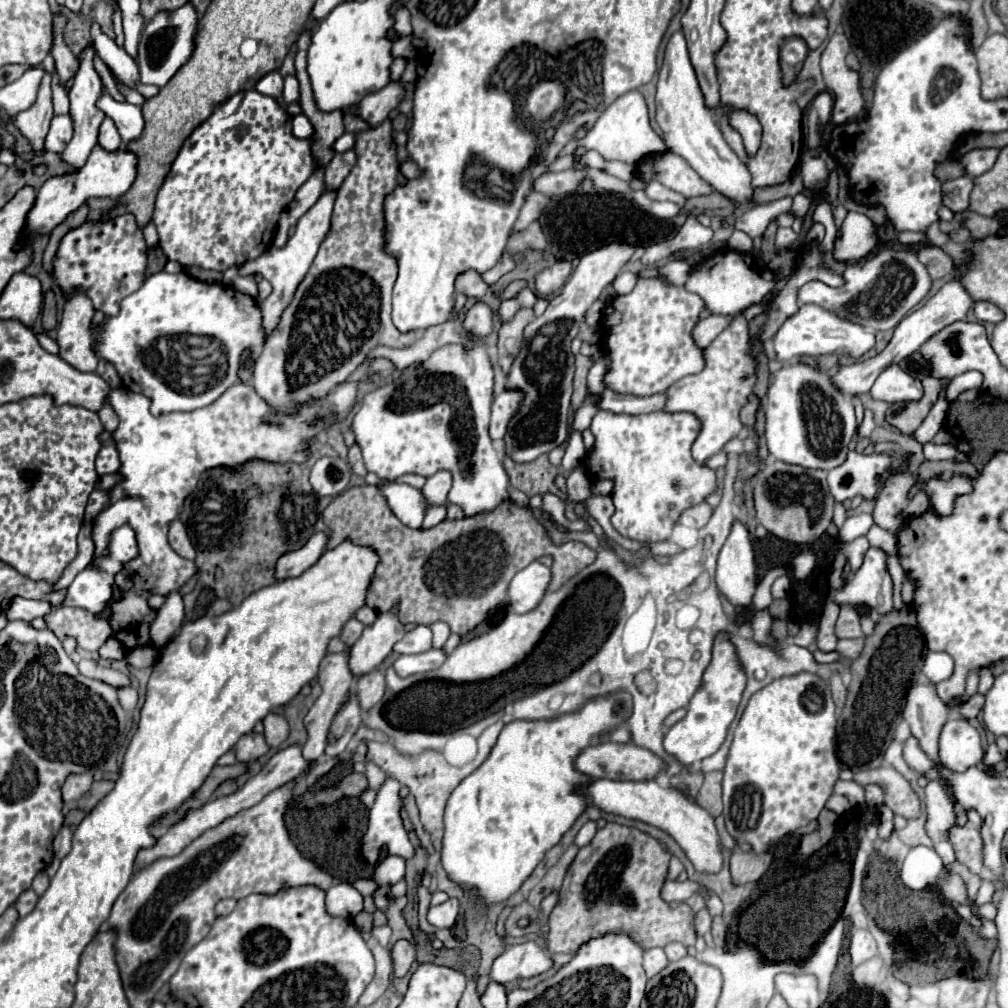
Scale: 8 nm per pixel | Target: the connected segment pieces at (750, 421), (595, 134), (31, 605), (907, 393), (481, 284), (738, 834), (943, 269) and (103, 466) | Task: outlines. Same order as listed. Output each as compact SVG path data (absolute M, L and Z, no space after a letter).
M750 396L750 400L748 400L748 404L742 408L742 412L740 412L740 418L742 418L742 422L746 424L746 426L754 426L754 414L756 414L756 410L758 410L758 404L760 404L760 400L756 398L756 396Z
M632 90L632 92L626 92L624 96L620 96L616 102L612 102L604 112L602 116L594 122L592 130L586 134L586 138L582 138L580 142L568 142L562 152L560 152L560 158L570 154L576 146L586 146L588 150L596 150L600 152L606 160L620 160L620 162L626 162L626 164L640 164L644 158L650 158L650 156L656 156L656 154L662 154L666 152L666 144L660 140L660 136L652 130L650 126L650 120L648 120L648 108L646 108L646 102L642 98L640 92Z
M14 598L6 616L8 620L24 620L30 622L34 618L42 618L50 612L50 604L42 600L26 600L26 598Z
M892 364L876 378L874 386L870 388L870 396L884 402L920 400L922 384L918 378L906 374L898 364Z
M460 272L456 276L456 294L466 294L468 298L482 298L488 290L488 284L482 280L480 272Z
M802 672L798 676L790 676L790 678L774 680L772 684L764 686L760 692L756 692L750 698L750 702L748 702L748 706L746 706L746 710L744 710L740 722L738 722L738 728L734 730L734 740L732 740L732 746L730 746L728 762L726 762L726 768L724 768L724 780L722 780L722 800L724 800L724 812L722 814L724 814L726 830L738 846L748 844L750 852L764 854L764 852L772 850L784 836L796 832L802 826L808 826L812 820L818 818L818 814L826 806L826 800L834 792L834 784L838 782L838 778L840 778L840 760L836 756L836 706L832 702L828 682L822 680L820 676L808 674L808 672Z
M924 246L918 250L918 260L928 268L930 278L942 278L946 274L952 274L952 260L948 254L944 254L944 250L936 248L936 246Z
M106 442L102 446L102 450L98 452L98 456L96 456L96 472L98 472L98 476L102 476L102 474L114 474L118 470L118 466L120 466L118 452L116 452L112 442Z

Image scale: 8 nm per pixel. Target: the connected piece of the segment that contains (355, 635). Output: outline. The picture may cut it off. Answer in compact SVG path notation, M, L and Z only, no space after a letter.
M352 618L352 620L348 620L348 622L346 622L346 626L344 626L344 630L342 630L340 638L342 638L342 640L348 644L348 646L352 646L352 644L354 644L354 642L360 638L362 630L364 630L362 622L358 622L356 618Z

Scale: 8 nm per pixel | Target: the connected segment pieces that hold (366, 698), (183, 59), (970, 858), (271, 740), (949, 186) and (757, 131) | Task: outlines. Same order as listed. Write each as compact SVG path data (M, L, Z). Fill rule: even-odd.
M374 670L366 676L360 676L356 682L356 694L362 710L370 710L372 704L376 704L384 696L384 674L380 670Z
M192 2L182 4L178 10L160 10L142 30L140 46L138 46L138 68L140 68L140 82L154 84L162 88L180 66L184 66L196 46L196 28L198 28L198 14Z
M954 824L950 828L950 842L956 852L956 860L964 864L972 874L982 874L984 864L982 864L982 836L976 828L964 824L958 826Z
M270 712L264 720L264 738L272 748L278 748L288 738L288 722L284 716Z
M960 176L954 180L948 180L942 184L942 198L944 206L948 206L954 214L966 212L970 204L970 192L974 188L974 182L970 176Z
M734 108L728 112L728 124L740 132L746 154L756 156L762 140L762 124L756 120L756 116L752 116L748 110Z

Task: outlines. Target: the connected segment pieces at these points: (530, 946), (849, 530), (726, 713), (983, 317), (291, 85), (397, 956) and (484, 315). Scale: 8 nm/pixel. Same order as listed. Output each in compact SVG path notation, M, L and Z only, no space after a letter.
M524 942L508 946L492 964L490 978L508 984L518 978L530 978L546 972L552 966L548 952L538 942Z
M856 514L856 516L850 516L850 518L846 518L846 522L844 522L842 530L840 530L840 538L844 542L852 542L854 538L866 534L872 524L874 524L872 522L872 514Z
M720 632L720 636L716 636L716 644L712 646L712 664L708 664L704 672L704 684L700 686L700 692L692 696L686 716L680 722L676 722L664 738L666 752L676 756L678 762L682 762L684 766L700 762L706 756L712 756L726 740L726 732L732 720L736 718L744 686L746 686L746 676L744 668L740 668L740 658L736 656L736 648L728 640L728 636Z
M976 302L974 314L980 322L992 322L992 324L998 324L1004 318L1004 312L998 306L994 306L992 302Z
M286 76L284 78L284 102L286 104L294 104L298 102L300 94L298 94L298 80L296 76Z
M400 938L392 944L390 952L392 952L392 960L394 960L394 976L404 976L410 970L412 962L416 960L416 944Z
M476 302L464 316L464 322L462 322L464 330L470 334L470 336L476 336L476 338L486 338L492 328L494 328L494 322L492 322L492 308L484 302Z

